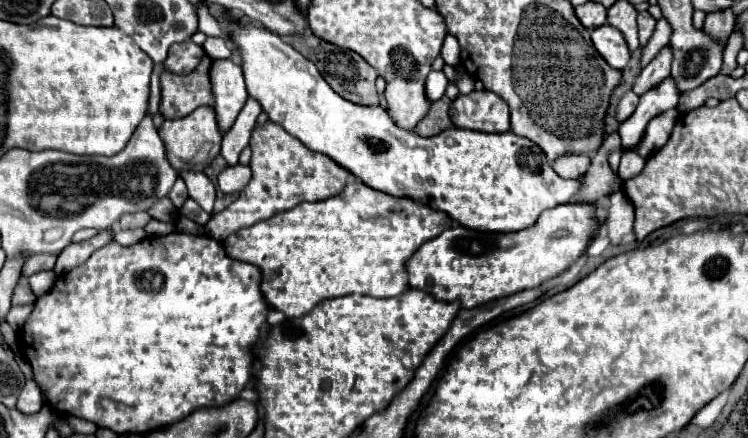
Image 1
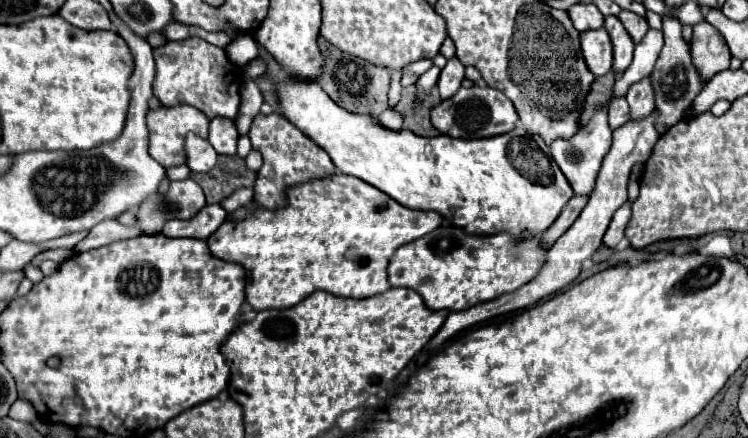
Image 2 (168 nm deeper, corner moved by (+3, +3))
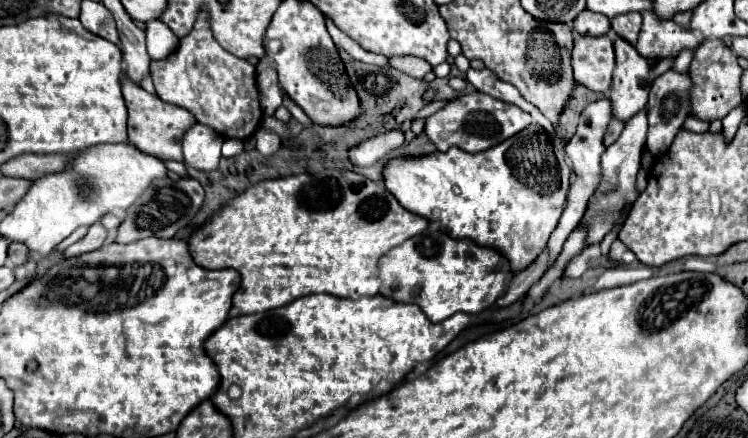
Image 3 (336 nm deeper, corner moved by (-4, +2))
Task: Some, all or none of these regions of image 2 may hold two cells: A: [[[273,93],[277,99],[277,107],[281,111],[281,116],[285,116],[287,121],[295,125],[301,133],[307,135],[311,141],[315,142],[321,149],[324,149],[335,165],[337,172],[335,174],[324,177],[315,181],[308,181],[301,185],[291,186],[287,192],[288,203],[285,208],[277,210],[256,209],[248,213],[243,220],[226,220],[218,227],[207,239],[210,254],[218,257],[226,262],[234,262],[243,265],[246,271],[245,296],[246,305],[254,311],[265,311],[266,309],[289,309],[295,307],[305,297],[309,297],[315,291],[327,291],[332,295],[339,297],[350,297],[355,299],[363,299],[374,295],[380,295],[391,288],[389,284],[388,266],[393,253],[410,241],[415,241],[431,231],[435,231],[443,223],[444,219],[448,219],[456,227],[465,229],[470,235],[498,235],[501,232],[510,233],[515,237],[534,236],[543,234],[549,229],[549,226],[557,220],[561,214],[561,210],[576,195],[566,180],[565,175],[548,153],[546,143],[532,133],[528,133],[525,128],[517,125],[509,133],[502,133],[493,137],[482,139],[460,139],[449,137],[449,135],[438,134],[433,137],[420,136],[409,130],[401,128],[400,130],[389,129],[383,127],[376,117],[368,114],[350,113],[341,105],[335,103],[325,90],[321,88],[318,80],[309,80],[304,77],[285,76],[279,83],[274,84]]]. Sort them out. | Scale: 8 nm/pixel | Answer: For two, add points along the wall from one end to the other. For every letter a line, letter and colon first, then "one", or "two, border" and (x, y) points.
A: two, border (337, 171), (361, 178), (405, 206), (436, 211), (444, 218)

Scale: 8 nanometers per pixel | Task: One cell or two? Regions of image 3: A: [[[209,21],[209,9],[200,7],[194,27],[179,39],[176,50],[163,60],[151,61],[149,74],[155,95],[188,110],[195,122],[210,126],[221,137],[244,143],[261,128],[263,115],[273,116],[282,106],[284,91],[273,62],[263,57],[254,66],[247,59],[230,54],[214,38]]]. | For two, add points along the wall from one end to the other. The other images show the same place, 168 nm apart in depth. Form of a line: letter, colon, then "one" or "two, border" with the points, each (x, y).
A: two, border (255, 66), (258, 102), (263, 114)

